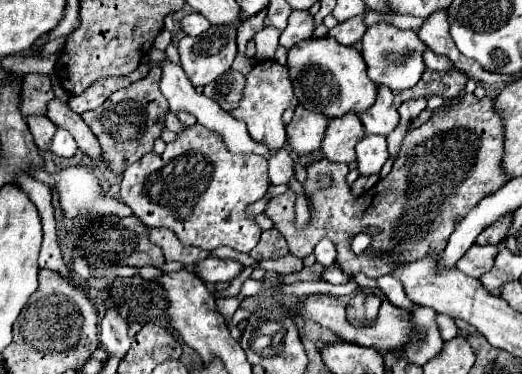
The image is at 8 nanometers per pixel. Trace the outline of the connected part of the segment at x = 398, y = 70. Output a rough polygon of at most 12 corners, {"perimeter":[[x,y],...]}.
{"perimeter":[[381,21],[361,53],[375,85],[411,89],[425,71],[415,31]]}

